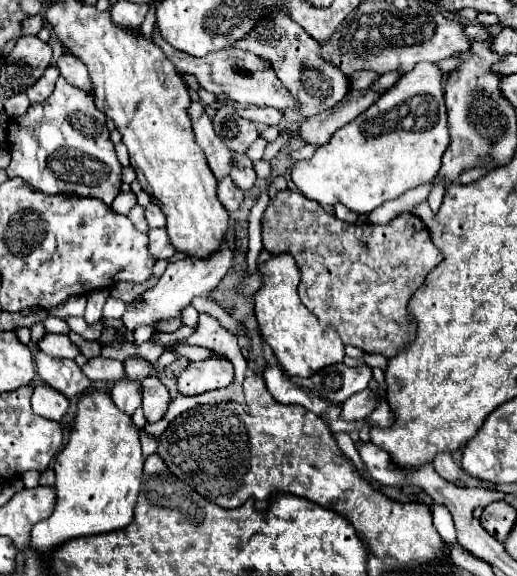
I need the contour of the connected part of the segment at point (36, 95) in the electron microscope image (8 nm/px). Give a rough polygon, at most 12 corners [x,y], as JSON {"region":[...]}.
{"region":[[48,66],[30,90],[30,102],[44,102],[52,94],[58,70]]}

